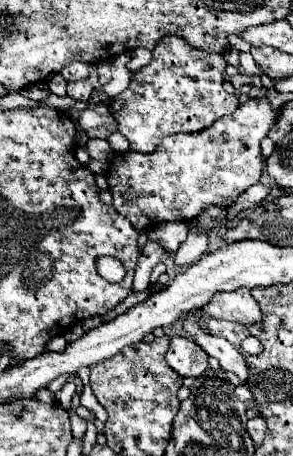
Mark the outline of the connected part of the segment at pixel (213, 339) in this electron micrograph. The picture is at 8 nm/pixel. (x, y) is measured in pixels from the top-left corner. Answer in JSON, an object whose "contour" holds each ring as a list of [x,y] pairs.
{"contour":[[[192,312],[188,318],[184,318],[184,330],[194,336],[194,342],[208,352],[208,356],[216,358],[224,370],[234,372],[244,384],[248,380],[248,368],[244,356],[226,340],[218,336],[206,334],[200,326],[200,312]]]}

